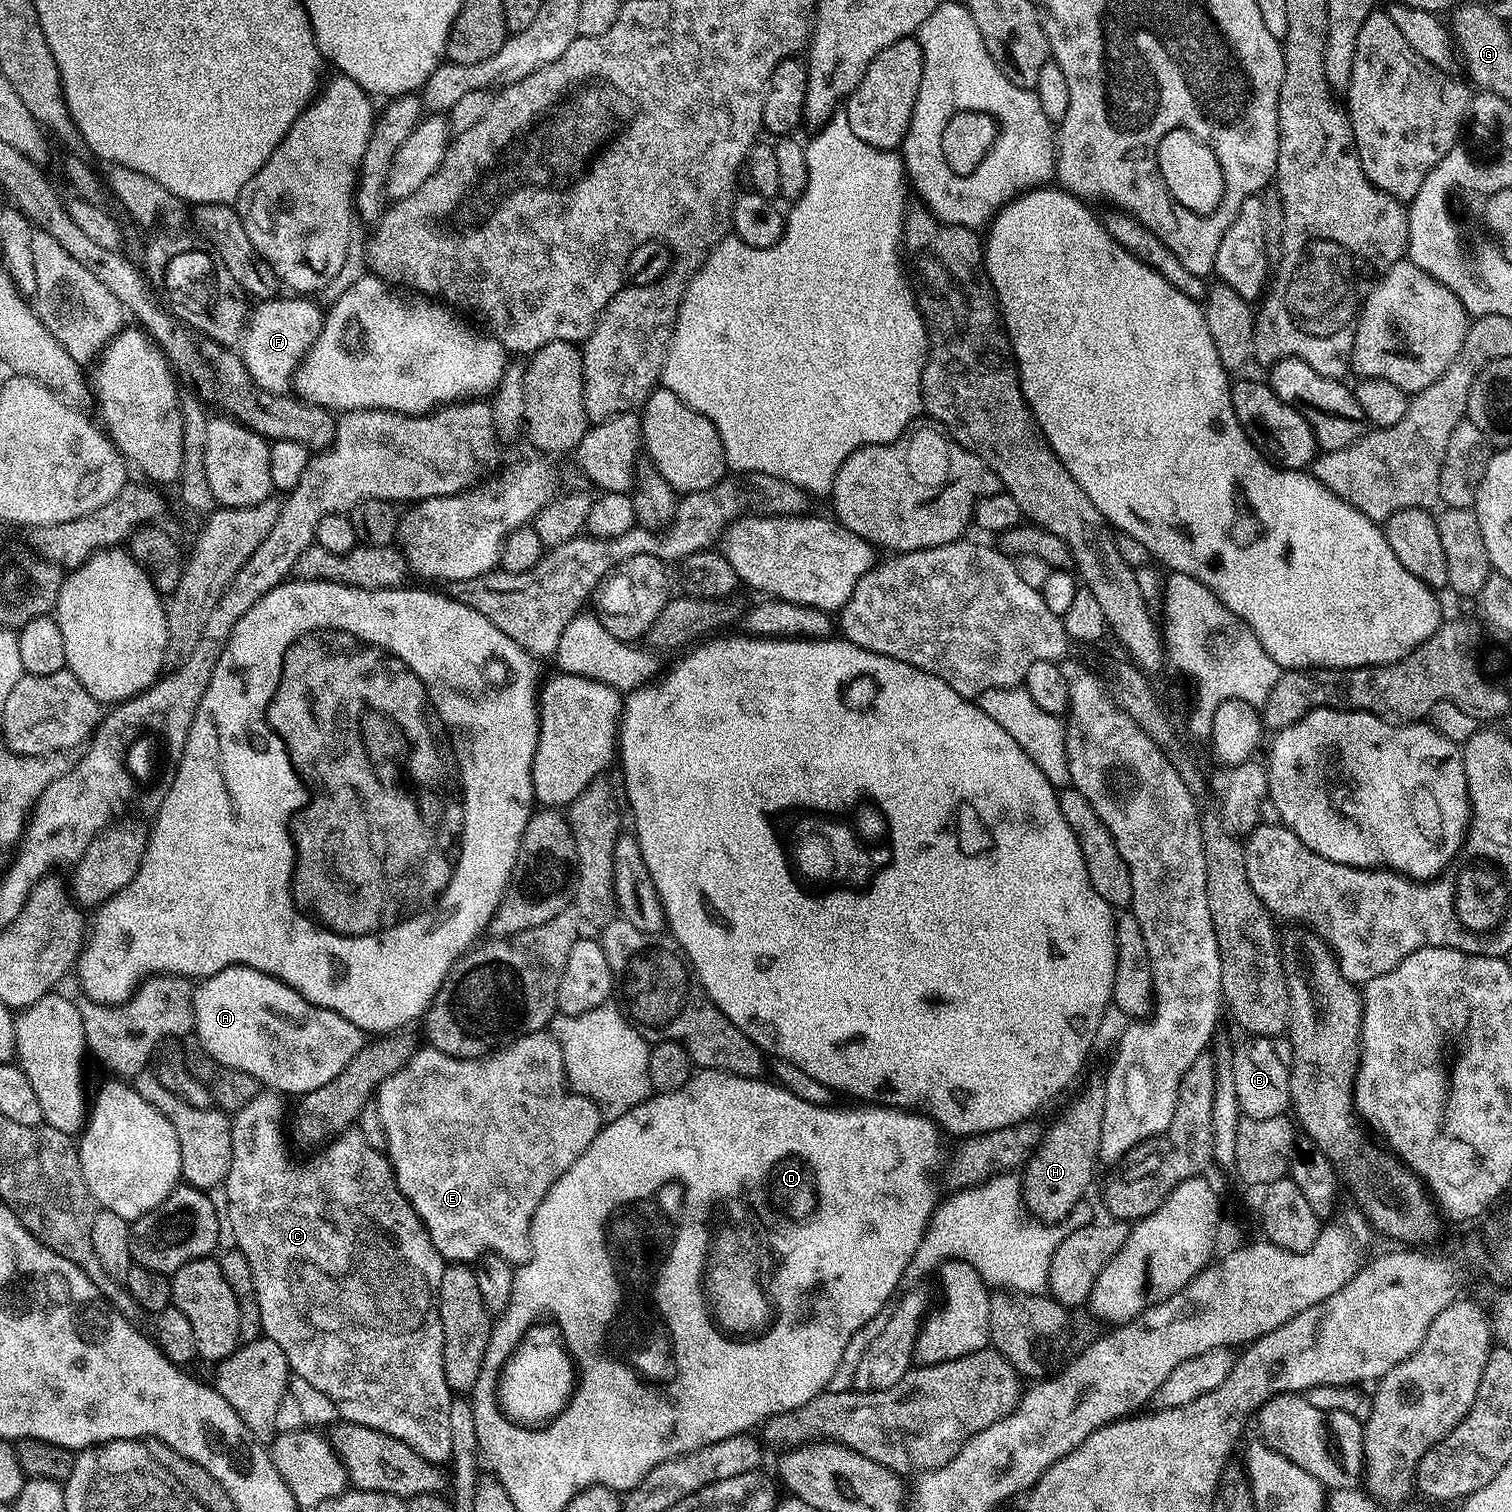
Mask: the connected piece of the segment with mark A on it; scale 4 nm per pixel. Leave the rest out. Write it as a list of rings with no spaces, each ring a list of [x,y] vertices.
[[[241,964],[203,977],[195,985],[193,1029],[201,1050],[214,1062],[230,1066],[230,1070],[242,1070],[242,1074],[250,1074],[250,1078],[257,1080],[265,1089],[294,1098],[304,1097],[337,1077],[366,1043],[365,1032],[354,1026],[354,1022],[346,1022],[342,1014],[314,1006],[306,1002],[298,990],[286,986],[278,978]]]

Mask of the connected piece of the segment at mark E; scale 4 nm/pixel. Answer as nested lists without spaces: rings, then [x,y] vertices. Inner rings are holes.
[[[548,1030],[517,1036],[478,1060],[454,1058],[450,1054],[442,1054],[431,1046],[417,1047],[416,1053],[410,1058],[410,1062],[406,1062],[406,1066],[402,1066],[402,1070],[390,1074],[380,1083],[374,1097],[374,1107],[384,1127],[386,1155],[392,1163],[392,1173],[398,1190],[410,1202],[410,1206],[424,1224],[434,1250],[438,1250],[438,1254],[445,1262],[458,1264],[475,1262],[488,1252],[506,1258],[514,1266],[527,1262],[529,1256],[533,1255],[532,1219],[542,1198],[546,1198],[550,1186],[554,1186],[554,1182],[558,1182],[558,1178],[562,1178],[562,1174],[566,1174],[566,1170],[570,1170],[570,1166],[574,1166],[574,1162],[582,1158],[582,1154],[588,1149],[590,1142],[594,1142],[602,1127],[600,1107],[590,1098],[580,1096],[568,1087],[562,1046],[556,1041],[555,1035]]]

